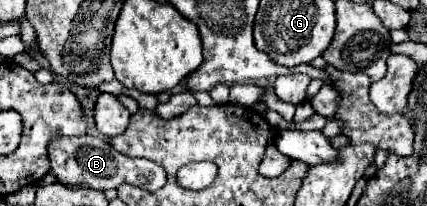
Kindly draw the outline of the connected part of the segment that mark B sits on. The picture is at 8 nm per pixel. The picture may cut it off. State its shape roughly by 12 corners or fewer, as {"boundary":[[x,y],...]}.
{"boundary":[[90,135],[52,138],[50,172],[96,190],[158,190],[166,172]]}

